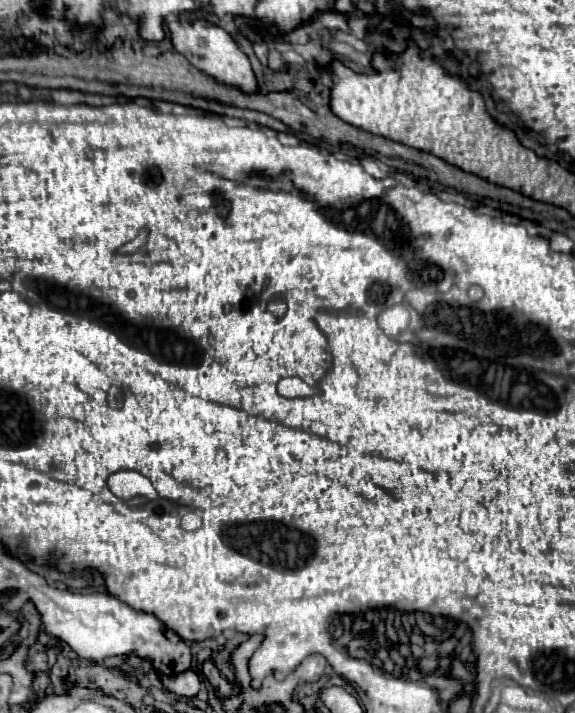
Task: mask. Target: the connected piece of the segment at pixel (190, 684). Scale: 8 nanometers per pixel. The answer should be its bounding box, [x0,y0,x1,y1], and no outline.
[159,670,201,696]

